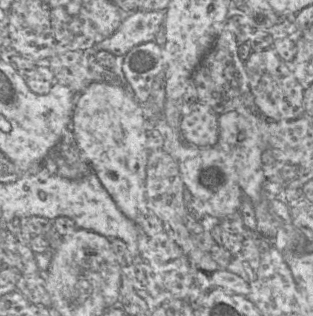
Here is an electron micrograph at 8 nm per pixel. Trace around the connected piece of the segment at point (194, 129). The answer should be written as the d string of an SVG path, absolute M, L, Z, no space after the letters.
M200 101L195 102L188 114L181 117L182 139L197 147L214 147L218 141L218 114Z

